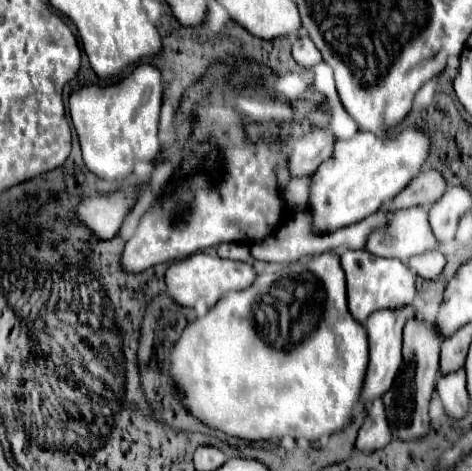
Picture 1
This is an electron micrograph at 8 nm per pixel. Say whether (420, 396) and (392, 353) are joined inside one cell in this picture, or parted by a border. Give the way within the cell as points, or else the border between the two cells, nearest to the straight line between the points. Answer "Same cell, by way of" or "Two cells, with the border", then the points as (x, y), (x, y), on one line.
Two cells, with the border (381, 398), (392, 386), (393, 380), (400, 370), (403, 361), (403, 330), (406, 323), (413, 319)

